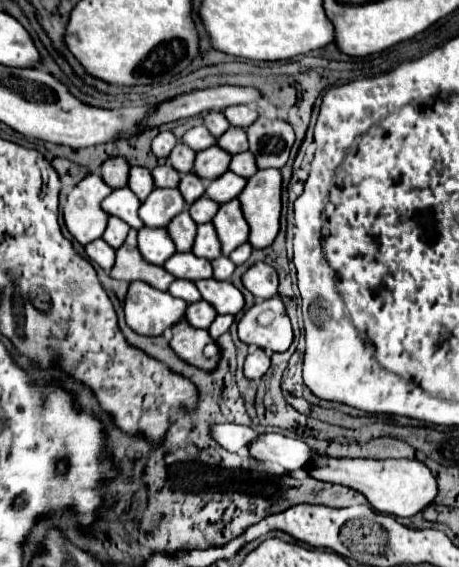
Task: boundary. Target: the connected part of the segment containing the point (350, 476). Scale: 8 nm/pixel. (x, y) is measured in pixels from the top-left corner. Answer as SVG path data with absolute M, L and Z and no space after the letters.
M319 456L313 460L309 474L323 482L343 484L361 492L373 510L393 516L415 516L425 510L437 496L437 478L419 460L387 458L387 460L361 460L361 458L329 458Z

